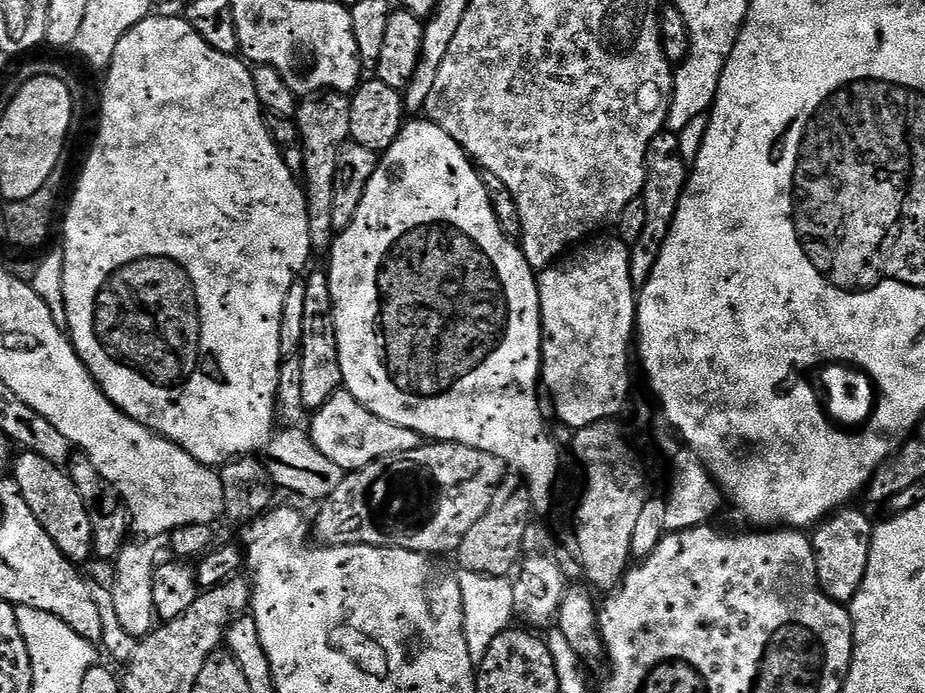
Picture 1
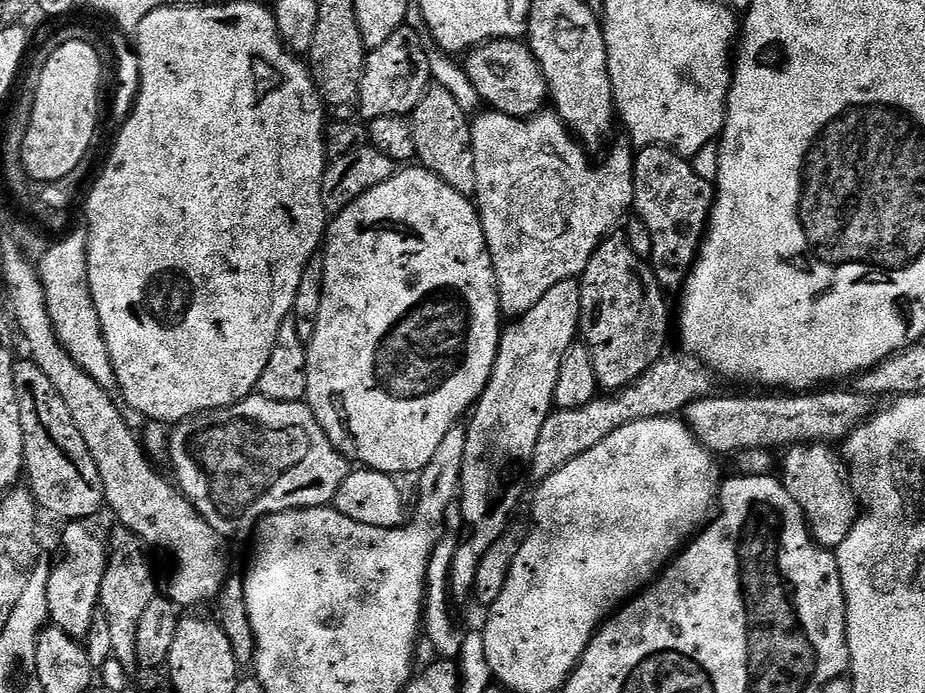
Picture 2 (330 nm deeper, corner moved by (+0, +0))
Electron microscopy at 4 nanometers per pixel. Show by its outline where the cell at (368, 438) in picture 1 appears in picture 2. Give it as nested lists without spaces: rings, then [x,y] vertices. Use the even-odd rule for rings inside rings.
[[[253,394],[230,408],[205,412],[185,420],[175,425],[171,432],[175,483],[196,507],[196,513],[221,538],[251,533],[265,518],[277,516],[280,512],[331,505],[338,494],[338,486],[342,486],[350,471],[349,461],[334,447],[330,438],[326,438],[312,409],[304,402],[274,402]]]

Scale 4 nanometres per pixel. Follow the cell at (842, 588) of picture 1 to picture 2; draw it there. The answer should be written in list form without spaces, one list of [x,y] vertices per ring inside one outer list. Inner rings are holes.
[[[798,444],[783,453],[784,489],[798,502],[804,511],[804,518],[812,534],[812,539],[821,548],[835,550],[854,530],[862,515],[862,505],[852,489],[852,481],[846,471],[845,461],[835,447],[826,444]]]

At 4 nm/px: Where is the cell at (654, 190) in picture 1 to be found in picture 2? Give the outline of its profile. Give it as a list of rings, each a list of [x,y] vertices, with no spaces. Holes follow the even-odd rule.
[[[653,146],[635,153],[632,166],[634,174],[635,215],[650,229],[654,241],[651,265],[654,278],[665,293],[679,293],[688,283],[688,275],[696,265],[700,246],[712,218],[712,205],[716,202],[714,184],[700,178],[685,157],[670,148]]]

